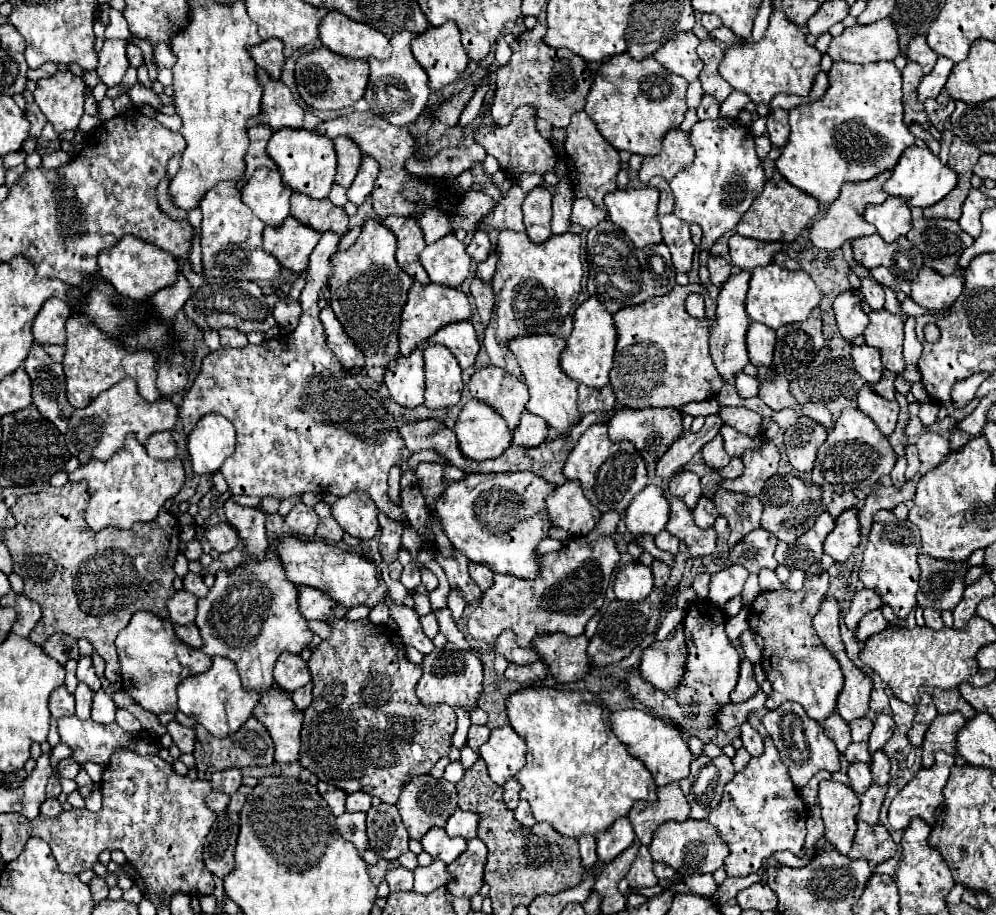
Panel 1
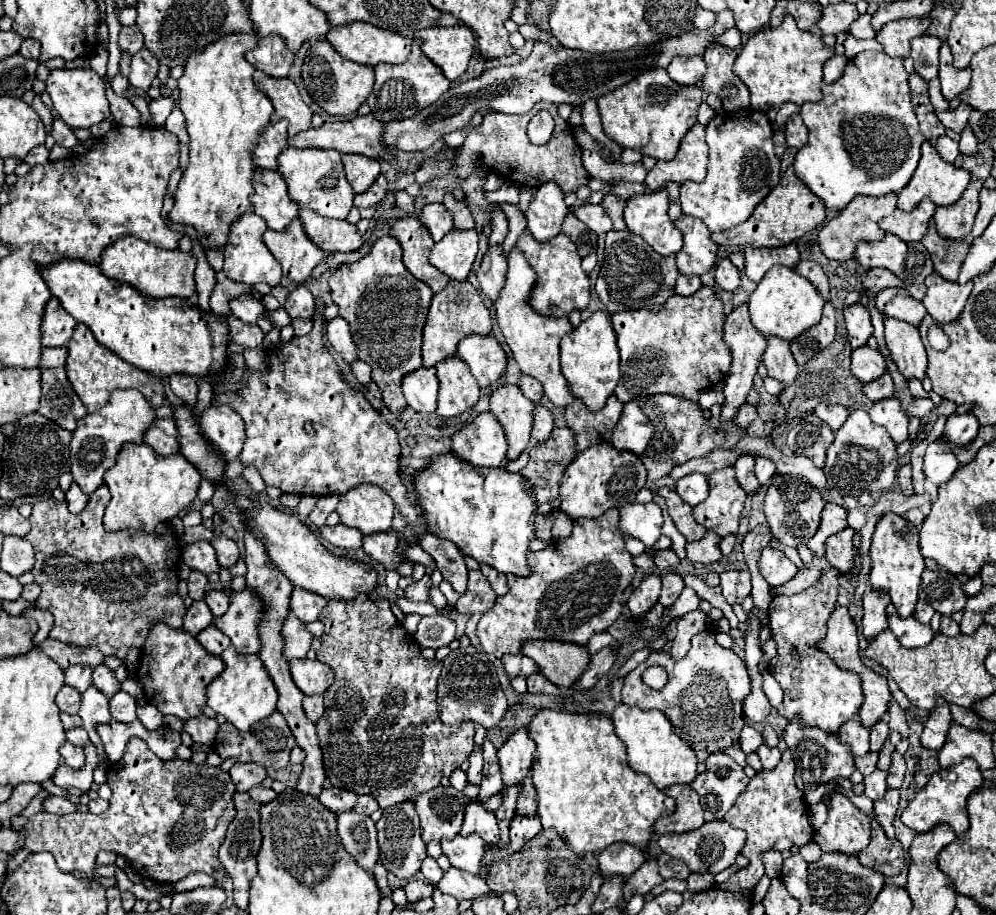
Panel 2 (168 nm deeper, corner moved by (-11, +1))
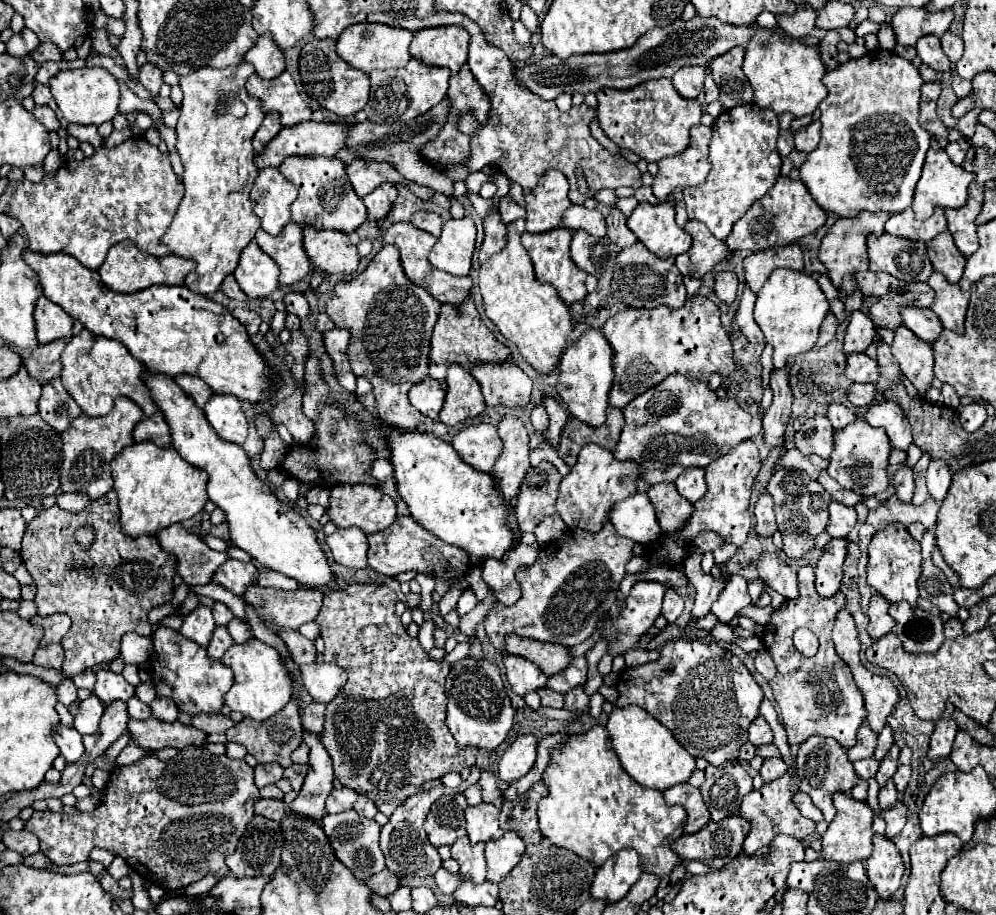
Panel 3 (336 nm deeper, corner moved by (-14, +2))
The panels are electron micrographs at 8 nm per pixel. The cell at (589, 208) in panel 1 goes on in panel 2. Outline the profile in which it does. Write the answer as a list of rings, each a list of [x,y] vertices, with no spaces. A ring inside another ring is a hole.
[[[580,205],[578,209],[574,209],[574,215],[598,235],[608,233],[612,229],[612,221],[602,205]]]

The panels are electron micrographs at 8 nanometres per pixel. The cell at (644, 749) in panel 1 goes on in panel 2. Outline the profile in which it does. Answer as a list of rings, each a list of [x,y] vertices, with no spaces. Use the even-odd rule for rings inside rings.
[[[620,703],[612,713],[612,721],[614,721],[616,735],[626,745],[630,767],[638,773],[648,775],[658,789],[664,789],[664,787],[676,785],[676,783],[692,783],[694,781],[696,763],[698,763],[696,753],[686,741],[682,741],[674,733],[674,727],[666,715],[662,715],[656,709],[642,711],[642,709],[634,709],[634,707]]]

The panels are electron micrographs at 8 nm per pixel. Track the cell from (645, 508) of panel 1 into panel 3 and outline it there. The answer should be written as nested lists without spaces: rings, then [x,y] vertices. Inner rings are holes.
[[[643,492],[615,502],[609,512],[609,522],[615,526],[619,536],[631,538],[637,544],[649,544],[661,534],[659,522],[655,518],[655,508]]]

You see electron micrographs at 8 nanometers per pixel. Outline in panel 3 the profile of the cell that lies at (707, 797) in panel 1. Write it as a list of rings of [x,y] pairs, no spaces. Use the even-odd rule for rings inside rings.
[[[725,764],[725,766],[711,766],[705,768],[705,784],[701,786],[703,800],[711,812],[711,820],[719,822],[727,816],[739,814],[739,806],[745,794],[753,790],[751,776],[741,764]]]

